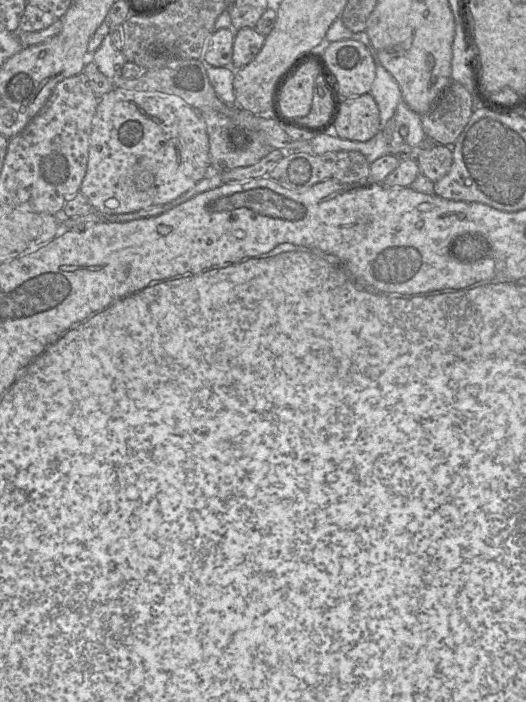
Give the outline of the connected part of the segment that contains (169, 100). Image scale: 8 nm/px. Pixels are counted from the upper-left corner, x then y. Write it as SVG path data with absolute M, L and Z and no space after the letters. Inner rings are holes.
M114 88L98 101L92 120L86 174L80 192L101 216L151 209L173 201L211 173L209 138L202 115L181 98L162 92Z

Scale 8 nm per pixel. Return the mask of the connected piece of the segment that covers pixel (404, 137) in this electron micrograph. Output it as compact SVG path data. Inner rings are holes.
M340 18L335 20L332 25L329 27L327 33L326 33L326 43L332 43L340 40L356 40L358 42L361 42L369 51L371 54L371 57L374 61L375 68L376 68L376 74L375 79L372 83L370 94L374 98L379 112L380 112L380 126L379 131L377 134L372 137L370 140L365 142L358 142L358 141L351 141L347 139L341 139L338 136L335 135L335 130L332 134L321 134L318 136L313 136L313 139L311 141L312 151L316 155L322 155L328 152L338 152L338 151L357 151L362 153L365 158L367 159L367 162L369 164L373 163L376 159L378 159L381 156L384 155L391 155L391 150L394 147L398 147L399 145L410 145L410 146L416 146L419 144L425 144L427 142L426 134L422 128L421 124L421 115L411 110L408 105L403 100L400 88L396 80L393 78L393 76L382 66L380 63L380 60L378 58L377 52L375 48L373 47L367 33L365 31L363 32L352 32L350 31L342 22Z

